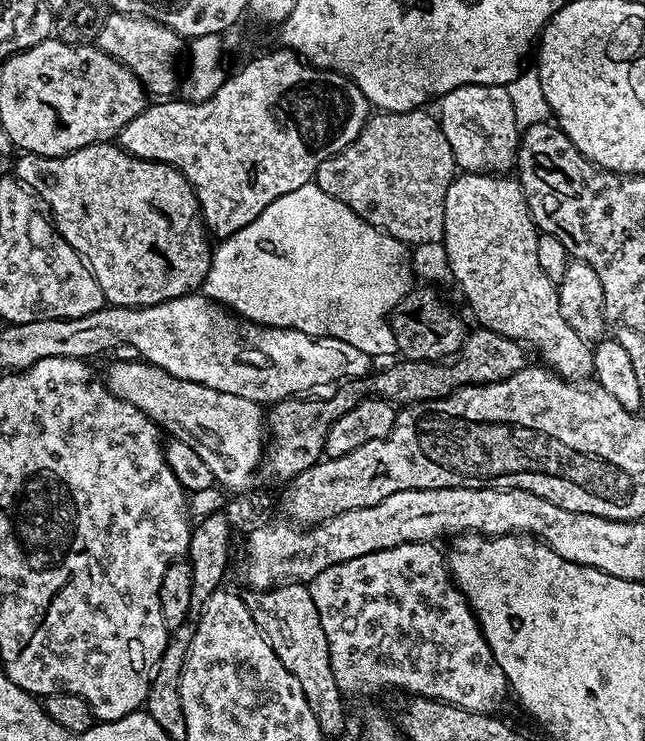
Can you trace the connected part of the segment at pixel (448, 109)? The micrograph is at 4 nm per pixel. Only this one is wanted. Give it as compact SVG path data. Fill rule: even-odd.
M499 84L462 86L447 92L439 104L440 129L442 134L446 134L446 142L450 142L450 150L456 159L457 169L465 173L485 174L508 174L513 171L518 129L507 87Z

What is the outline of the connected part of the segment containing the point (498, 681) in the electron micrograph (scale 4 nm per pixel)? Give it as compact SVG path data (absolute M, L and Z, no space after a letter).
M435 543L426 544L403 544L386 550L378 550L374 554L366 554L362 558L354 558L350 564L335 564L322 574L318 574L310 582L310 589L313 594L314 604L318 608L318 615L321 618L322 628L326 632L326 641L329 642L329 658L332 663L334 678L337 680L338 688L345 697L350 696L372 696L383 688L401 688L412 696L425 696L431 700L440 700L443 704L453 704L459 708L465 708L471 712L482 712L492 714L497 711L496 707L507 697L510 692L508 679L502 674L502 666L494 658L486 638L482 634L480 624L476 621L476 614L468 605L465 596L456 589L452 580L452 573L448 571L446 556L443 551L436 549Z

